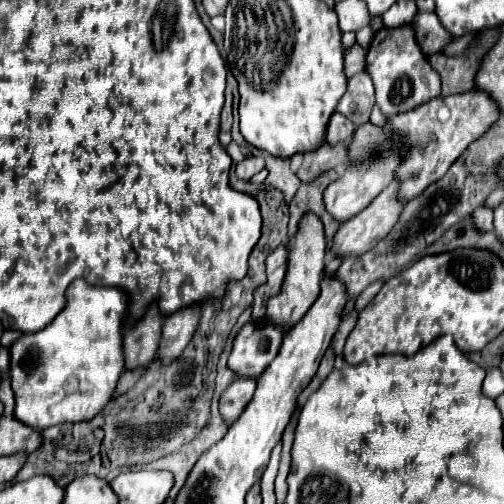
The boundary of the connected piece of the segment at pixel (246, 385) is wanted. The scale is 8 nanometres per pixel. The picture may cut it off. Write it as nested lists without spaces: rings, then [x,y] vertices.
[[[236,378],[220,398],[220,414],[226,422],[234,422],[252,400],[256,378]]]

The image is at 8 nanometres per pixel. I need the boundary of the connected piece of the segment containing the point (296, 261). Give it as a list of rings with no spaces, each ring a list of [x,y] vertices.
[[[306,212],[300,218],[296,234],[288,238],[286,246],[288,246],[286,278],[280,292],[268,300],[264,320],[268,324],[280,324],[292,328],[308,312],[308,308],[314,304],[316,296],[320,294],[320,282],[324,278],[324,262],[326,262],[326,234],[322,220],[316,214]]]

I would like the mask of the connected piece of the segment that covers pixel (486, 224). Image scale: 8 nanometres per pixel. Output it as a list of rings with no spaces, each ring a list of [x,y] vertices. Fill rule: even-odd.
[[[484,206],[484,208],[478,208],[474,214],[472,214],[472,218],[474,218],[474,224],[476,224],[476,228],[478,230],[490,230],[490,220],[492,220],[492,228],[494,228],[494,210],[492,210],[492,206]]]

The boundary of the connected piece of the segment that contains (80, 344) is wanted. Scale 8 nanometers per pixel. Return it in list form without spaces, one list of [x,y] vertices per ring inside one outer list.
[[[74,280],[66,290],[66,304],[58,312],[58,316],[40,332],[22,334],[10,346],[10,358],[12,358],[10,378],[12,378],[14,396],[16,396],[14,412],[20,422],[28,424],[30,428],[44,430],[62,422],[92,420],[108,406],[112,398],[128,392],[144,376],[148,366],[140,366],[138,370],[134,368],[126,372],[124,344],[122,344],[124,342],[122,332],[126,326],[126,310],[128,310],[126,306],[128,306],[128,296],[124,296],[120,288],[98,288],[98,286],[86,284],[84,280]]]

